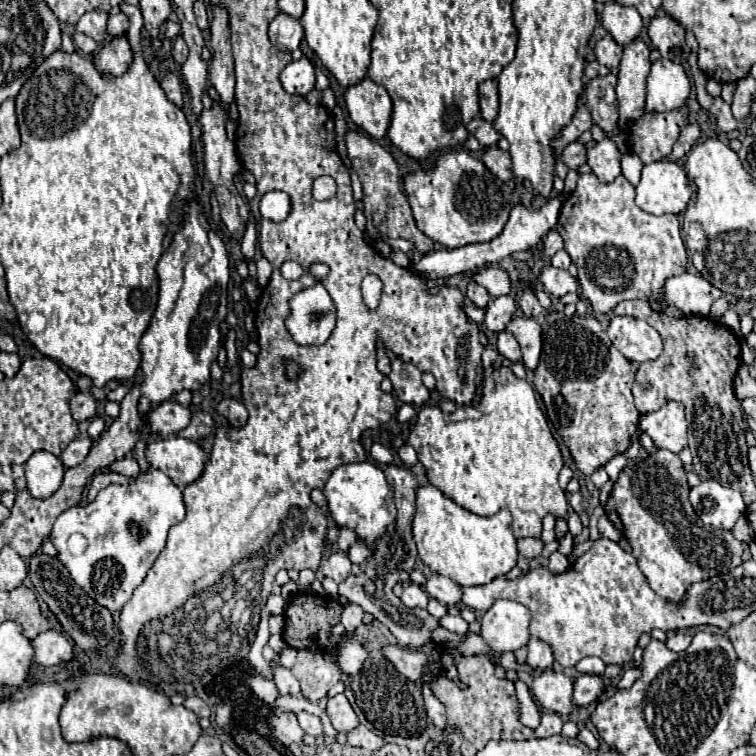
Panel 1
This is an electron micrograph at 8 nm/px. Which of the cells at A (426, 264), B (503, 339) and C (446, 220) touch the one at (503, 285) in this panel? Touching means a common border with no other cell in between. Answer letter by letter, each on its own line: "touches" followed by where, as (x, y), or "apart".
A: touches (485, 266)
B: apart
C: apart

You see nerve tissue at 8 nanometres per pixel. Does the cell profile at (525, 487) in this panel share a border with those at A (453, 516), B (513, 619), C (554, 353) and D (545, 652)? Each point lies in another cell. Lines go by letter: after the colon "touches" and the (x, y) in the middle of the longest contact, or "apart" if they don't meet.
A: touches (473, 511)
B: apart
C: touches (533, 387)
D: apart

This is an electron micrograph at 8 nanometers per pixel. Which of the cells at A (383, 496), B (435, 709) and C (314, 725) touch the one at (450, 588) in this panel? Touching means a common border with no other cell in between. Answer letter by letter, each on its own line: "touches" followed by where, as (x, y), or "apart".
A: apart
B: apart
C: apart

